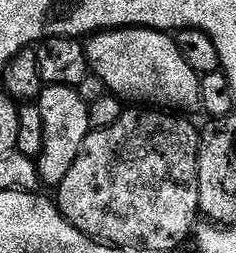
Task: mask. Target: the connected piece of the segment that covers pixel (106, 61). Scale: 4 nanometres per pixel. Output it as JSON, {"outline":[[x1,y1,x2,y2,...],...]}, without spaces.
{"outline":[[111,28,99,32,85,41,86,57,93,76,104,82,107,93,123,102,131,100,134,104,150,104,151,109,165,110,171,114,190,114,202,107,202,77,180,54,178,41,169,31,156,28]]}

